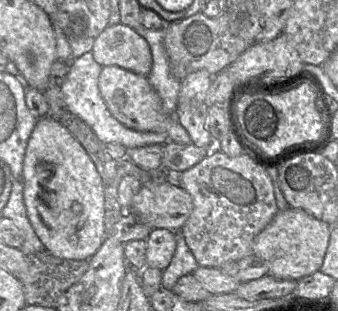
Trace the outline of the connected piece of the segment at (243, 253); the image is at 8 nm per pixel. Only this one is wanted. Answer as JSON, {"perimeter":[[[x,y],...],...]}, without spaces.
{"perimeter":[[[211,150],[208,156],[193,167],[177,174],[175,181],[192,199],[191,214],[179,232],[185,238],[199,266],[220,268],[226,262],[237,261],[253,254],[254,239],[279,211],[267,169],[244,153],[229,157],[221,150]]]}

